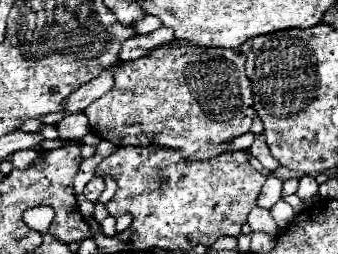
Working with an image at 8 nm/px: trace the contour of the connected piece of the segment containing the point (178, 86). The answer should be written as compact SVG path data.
M178 46L178 48L158 48L138 60L130 60L116 70L116 84L102 98L94 100L84 114L90 120L90 128L114 146L166 146L188 158L200 150L216 148L236 136L250 132L254 112L252 88L244 74L246 56L230 48L198 48L198 46Z

